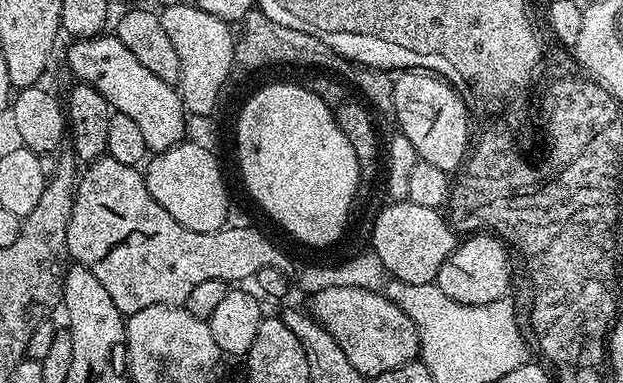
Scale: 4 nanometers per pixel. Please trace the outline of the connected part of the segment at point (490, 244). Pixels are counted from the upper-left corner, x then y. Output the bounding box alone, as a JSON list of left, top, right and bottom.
[434,234,511,306]

